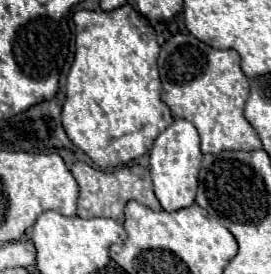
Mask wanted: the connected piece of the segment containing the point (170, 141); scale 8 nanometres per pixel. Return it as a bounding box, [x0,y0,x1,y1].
[151,119,203,211]

